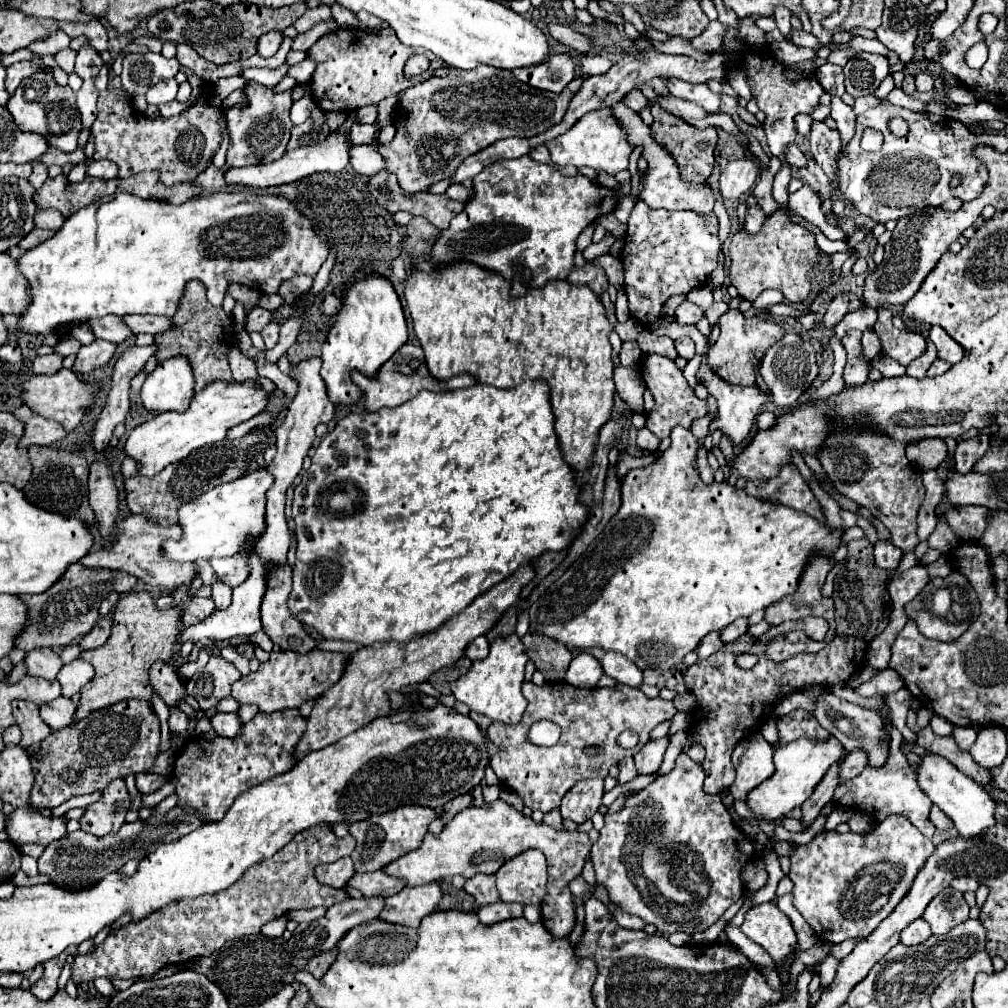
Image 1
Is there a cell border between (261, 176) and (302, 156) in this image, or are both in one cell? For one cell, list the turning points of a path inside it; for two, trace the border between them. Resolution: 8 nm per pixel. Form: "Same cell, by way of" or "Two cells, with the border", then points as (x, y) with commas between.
Same cell, by way of (283, 166)

